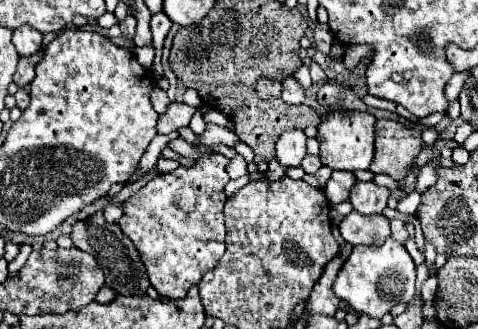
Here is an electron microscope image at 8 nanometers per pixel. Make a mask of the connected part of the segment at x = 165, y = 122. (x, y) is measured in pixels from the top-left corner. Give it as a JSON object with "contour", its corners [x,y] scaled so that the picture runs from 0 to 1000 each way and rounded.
{"contour":[[[356,313],[351,343],[331,362],[331,380],[326,380],[331,410],[351,410],[377,386],[389,386],[406,343],[410,343],[410,325],[397,325],[389,313]]]}

